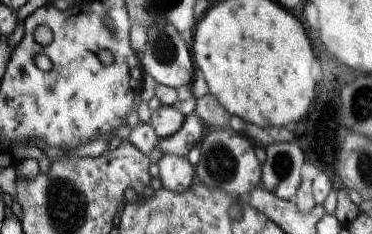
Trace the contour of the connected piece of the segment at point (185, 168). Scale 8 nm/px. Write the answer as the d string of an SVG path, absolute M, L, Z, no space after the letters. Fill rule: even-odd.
M163 154L158 165L162 187L175 194L185 192L197 181L195 170L185 157Z

